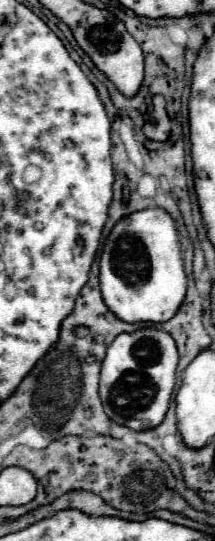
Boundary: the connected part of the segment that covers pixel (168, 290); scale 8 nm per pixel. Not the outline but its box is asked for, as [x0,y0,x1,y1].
[101,206,187,322]

